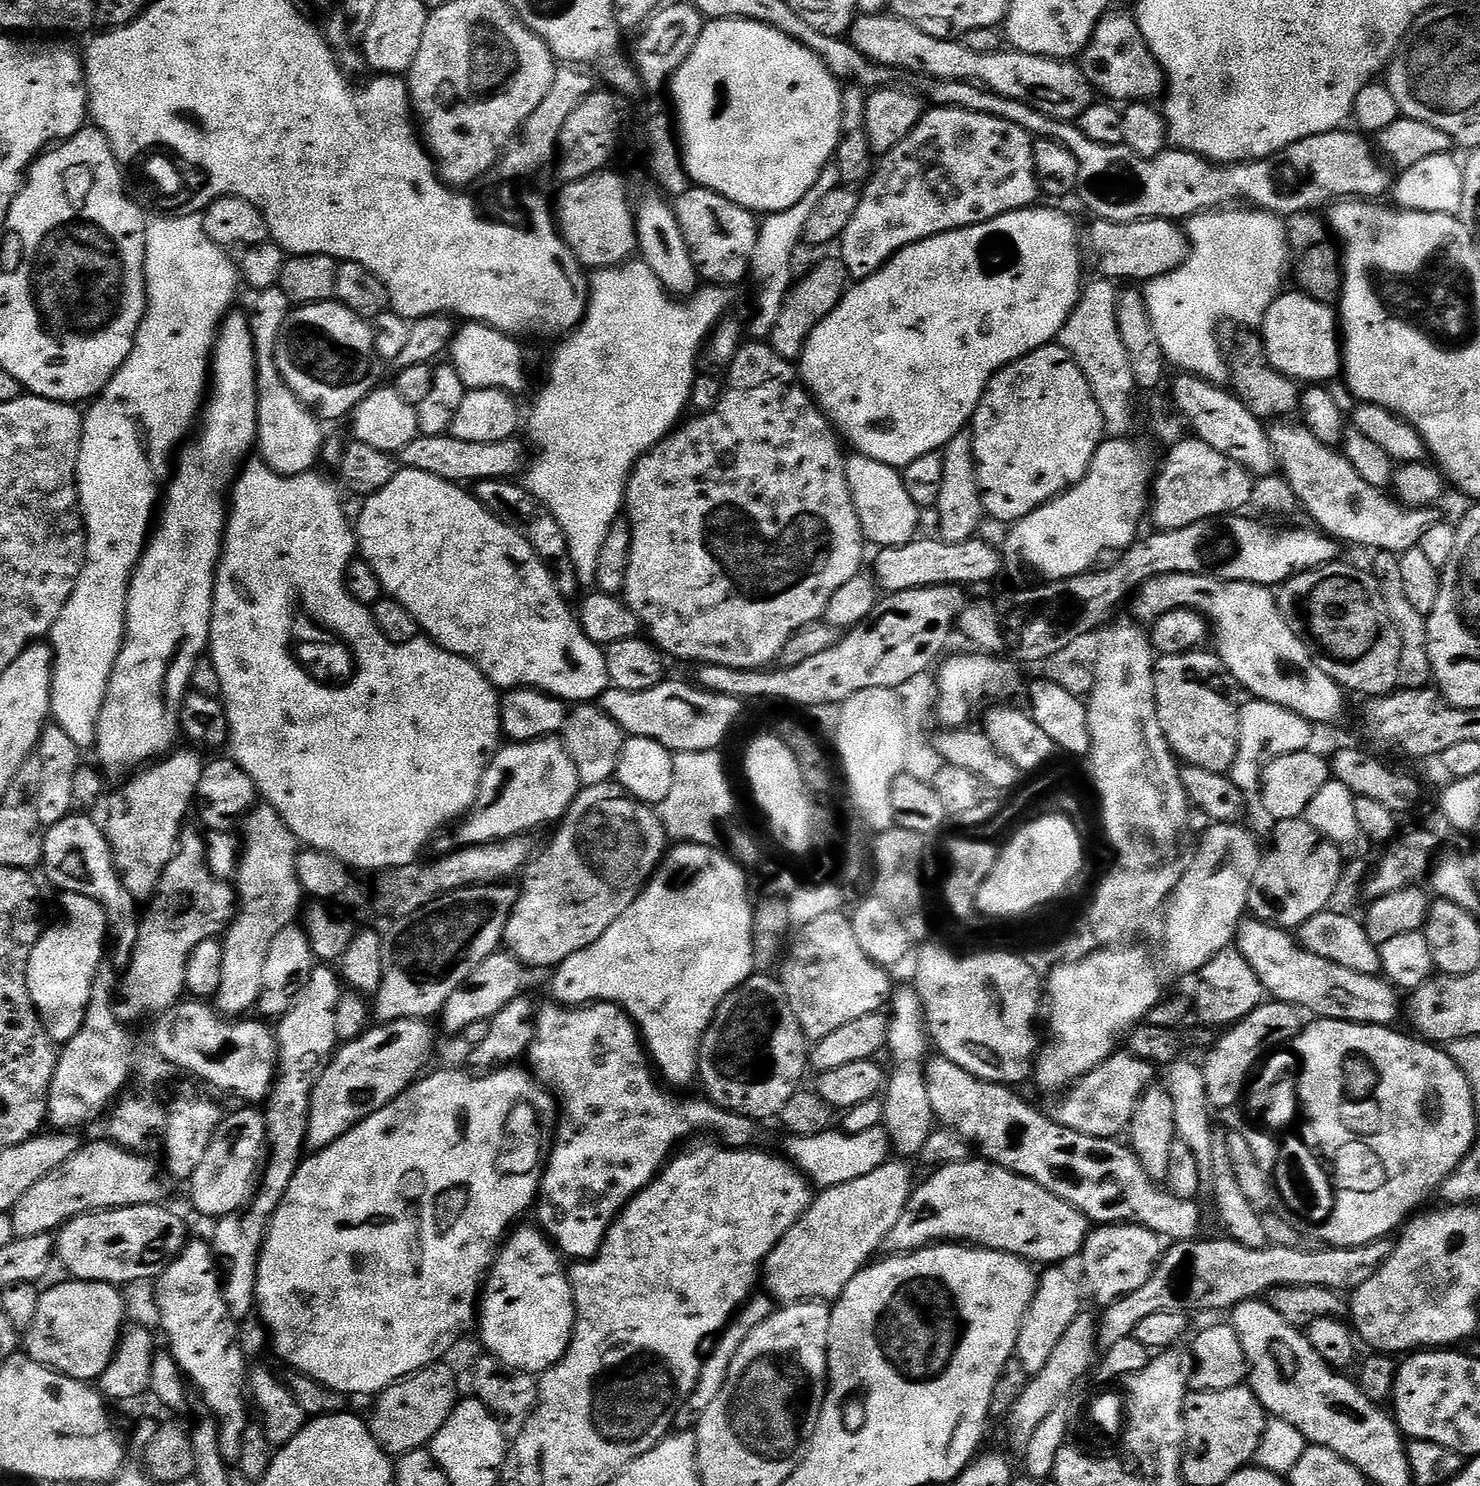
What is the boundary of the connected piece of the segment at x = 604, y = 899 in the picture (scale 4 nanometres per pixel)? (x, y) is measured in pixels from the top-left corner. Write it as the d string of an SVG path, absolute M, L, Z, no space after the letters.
M616 782L599 784L589 788L581 787L580 793L568 808L568 813L565 814L563 820L555 825L554 831L556 833L553 834L552 841L545 848L543 845L542 851L529 863L523 873L524 889L522 887L519 889L516 905L510 914L510 922L504 931L503 947L529 969L548 968L547 970L555 970L562 961L570 958L570 954L578 954L578 950L586 950L586 946L598 942L598 938L602 938L602 934L606 934L606 930L610 930L610 926L614 926L614 922L618 922L618 918L622 918L622 914L626 914L626 910L630 910L630 906L643 892L644 885L655 876L656 869L660 867L666 855L666 835L662 822L657 818L655 811L649 805L633 799Z

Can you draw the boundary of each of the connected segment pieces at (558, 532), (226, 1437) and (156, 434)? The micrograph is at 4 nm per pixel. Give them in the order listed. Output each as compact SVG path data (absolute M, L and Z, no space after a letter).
M511 479L482 480L475 485L474 495L478 502L482 502L482 506L486 506L486 510L490 510L490 514L494 514L499 520L511 521L523 532L540 561L550 570L558 590L565 598L572 598L576 591L581 591L582 585L576 578L576 567L570 559L570 550L562 526L558 526L554 514L550 514L550 510L546 510L544 504L530 495L527 487L520 485L519 488Z
M192 1238L187 1241L184 1249L181 1250L179 1256L172 1261L167 1269L158 1277L154 1284L156 1302L158 1310L161 1311L161 1322L160 1328L162 1332L168 1335L167 1347L170 1349L174 1359L180 1364L180 1371L184 1373L185 1377L200 1390L201 1394L204 1395L203 1407L216 1415L216 1421L220 1424L220 1449L222 1450L222 1458L230 1466L239 1465L240 1459L242 1458L242 1438L244 1437L244 1431L248 1428L250 1423L250 1417L248 1417L248 1408L250 1412L250 1404L244 1401L244 1392L249 1391L250 1388L250 1367L248 1368L248 1360L244 1357L244 1348L240 1345L240 1328L241 1325L238 1323L235 1316L230 1314L230 1310L226 1306L224 1301L224 1289L222 1287L222 1277L218 1271L218 1257L212 1250L211 1243L206 1240Z
M156 214L146 223L146 266L144 277L146 278L146 298L148 305L144 311L144 317L140 323L140 329L136 335L134 350L130 350L130 358L126 358L124 365L110 378L110 382L100 392L100 395L91 401L92 409L84 416L84 433L82 434L82 446L80 457L76 463L76 488L80 492L80 511L84 518L84 531L88 534L88 549L84 559L84 569L74 586L74 594L70 594L70 602L62 610L58 622L52 627L50 643L54 653L52 658L52 711L51 719L81 750L88 750L95 745L96 731L98 730L98 718L102 714L102 706L106 698L106 690L110 682L110 674L114 670L114 662L120 653L120 647L124 641L124 615L126 614L126 602L128 601L128 581L132 579L132 569L136 567L137 560L146 543L146 537L154 524L154 513L162 500L162 493L166 488L166 481L170 476L170 469L174 464L174 453L189 439L188 431L195 429L198 417L206 403L206 389L210 384L210 361L212 350L216 347L216 334L223 324L225 316L233 311L236 300L236 280L238 284L238 268L231 260L229 253L216 244L210 234L204 229L204 218L200 214Z

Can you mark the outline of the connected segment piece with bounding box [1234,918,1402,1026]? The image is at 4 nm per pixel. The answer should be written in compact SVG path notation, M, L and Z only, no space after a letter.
M1241 920L1234 946L1250 962L1254 974L1258 974L1258 982L1262 982L1265 993L1273 1001L1294 1004L1305 1013L1316 1012L1312 1014L1326 1020L1345 1020L1351 1024L1392 1026L1397 1023L1400 1008L1402 1012L1397 989L1387 980L1346 970L1346 966L1310 954L1300 947L1299 939L1291 931L1277 928L1266 920Z

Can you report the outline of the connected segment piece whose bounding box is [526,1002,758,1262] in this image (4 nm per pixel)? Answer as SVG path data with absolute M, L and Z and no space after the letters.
M555 1002L547 1003L539 1005L536 1029L526 1053L527 1067L552 1093L558 1105L552 1154L544 1170L542 1195L538 1200L538 1224L569 1261L579 1262L592 1260L598 1254L617 1216L656 1178L677 1151L676 1143L680 1139L688 1142L697 1134L711 1134L727 1147L751 1148L757 1143L758 1124L748 1116L718 1107L707 1098L695 1100L684 1096L688 1094L677 1094L661 1086L635 1022L618 1005L597 1002L585 1004L583 1008L565 1008Z

